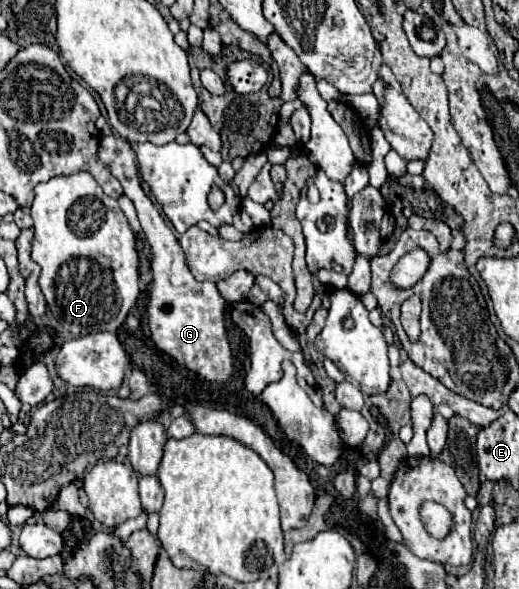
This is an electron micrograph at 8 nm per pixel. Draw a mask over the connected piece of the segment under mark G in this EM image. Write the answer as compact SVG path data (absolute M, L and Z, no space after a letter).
M117 134L103 136L99 142L99 158L109 168L109 172L121 182L123 194L133 200L139 222L153 250L153 268L151 268L153 284L151 284L151 294L149 294L147 312L145 312L151 340L155 342L159 350L175 358L185 368L197 372L201 378L209 382L227 382L233 376L233 352L231 352L229 338L225 332L223 296L219 294L213 282L209 280L199 282L189 272L181 244L177 242L167 222L161 218L151 198L141 188L141 180L137 172L137 158L135 158L131 144Z

